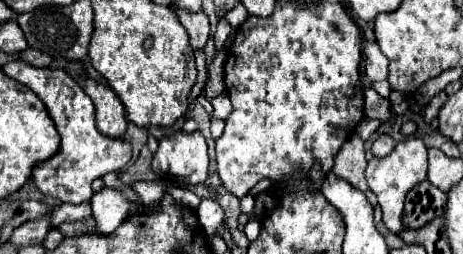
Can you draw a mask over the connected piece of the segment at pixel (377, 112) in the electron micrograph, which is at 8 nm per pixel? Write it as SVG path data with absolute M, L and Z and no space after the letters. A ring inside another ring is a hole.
M368 87L364 91L364 113L366 113L366 117L386 123L390 119L386 109L388 109L388 99L382 99L374 89Z

